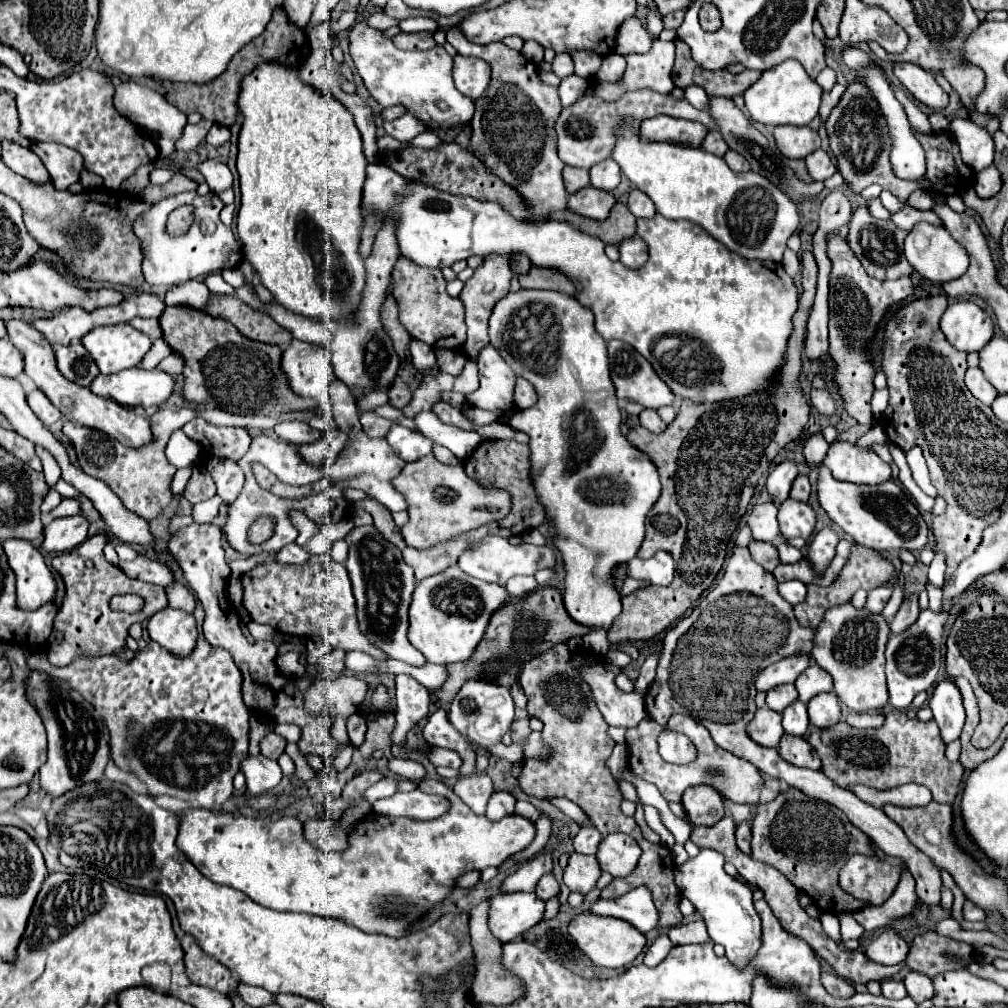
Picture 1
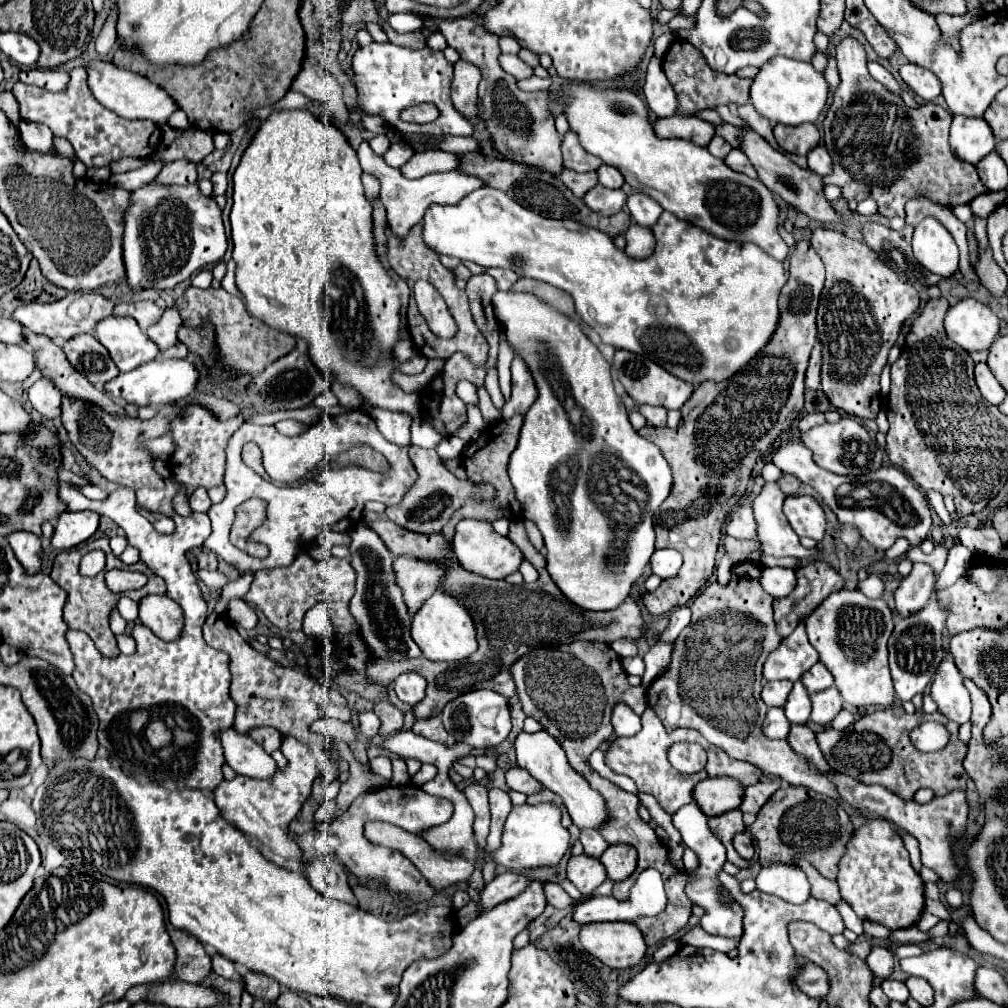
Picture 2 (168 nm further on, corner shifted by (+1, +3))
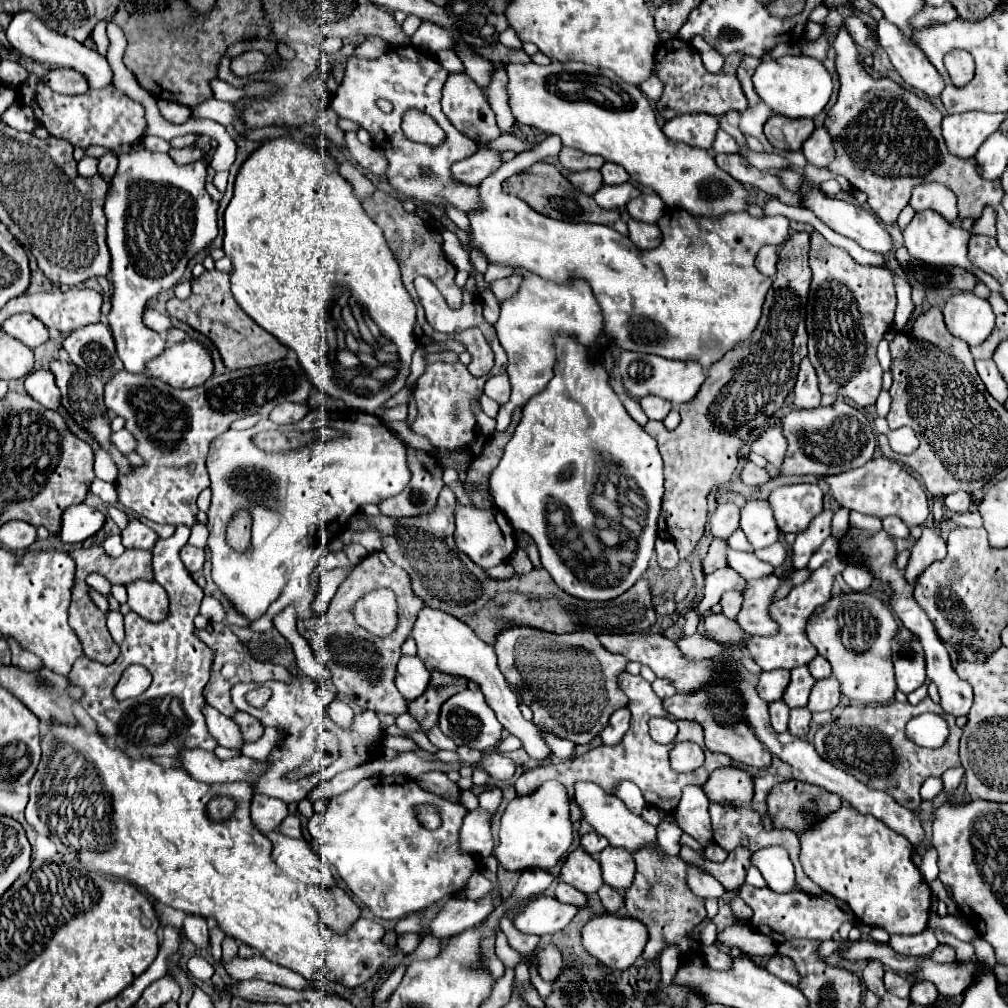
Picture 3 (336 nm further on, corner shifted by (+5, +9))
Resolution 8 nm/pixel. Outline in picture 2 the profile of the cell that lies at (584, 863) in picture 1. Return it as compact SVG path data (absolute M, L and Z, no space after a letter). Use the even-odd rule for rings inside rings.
M571 856L569 864L567 864L567 880L571 880L571 884L585 896L589 898L593 894L593 890L603 884L607 878L607 872L603 868L603 864L597 858L591 856Z

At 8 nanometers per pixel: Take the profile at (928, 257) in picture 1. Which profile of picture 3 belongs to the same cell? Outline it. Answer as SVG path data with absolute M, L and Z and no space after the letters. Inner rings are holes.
M923 210L923 212L917 212L915 218L909 222L909 226L903 230L903 238L905 238L905 248L909 250L909 254L925 264L931 264L931 266L949 266L949 264L955 264L955 266L963 266L963 268L975 274L990 291L996 291L1001 293L1001 285L991 275L975 268L967 260L967 242L971 238L971 234L967 230L961 230L953 224L949 224L941 214L937 214L935 210Z

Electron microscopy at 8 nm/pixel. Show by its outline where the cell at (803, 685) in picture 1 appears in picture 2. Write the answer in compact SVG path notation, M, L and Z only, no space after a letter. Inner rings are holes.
M817 662L813 668L805 672L805 676L801 676L801 682L809 690L809 694L815 694L815 692L827 690L829 686L833 686L833 676L821 662Z

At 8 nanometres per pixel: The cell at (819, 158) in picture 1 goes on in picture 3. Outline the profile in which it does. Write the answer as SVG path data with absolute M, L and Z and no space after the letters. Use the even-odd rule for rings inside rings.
M825 126L817 128L807 142L803 144L803 154L807 158L809 164L813 166L829 166L835 160L835 146L833 146L833 138L827 132Z

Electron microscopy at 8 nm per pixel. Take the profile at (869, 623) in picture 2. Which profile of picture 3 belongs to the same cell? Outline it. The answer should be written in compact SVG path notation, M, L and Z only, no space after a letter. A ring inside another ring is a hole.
M841 594L831 598L821 614L813 614L807 624L807 636L817 652L829 660L841 692L861 704L887 704L897 690L891 640L897 634L897 622L889 608L871 594Z

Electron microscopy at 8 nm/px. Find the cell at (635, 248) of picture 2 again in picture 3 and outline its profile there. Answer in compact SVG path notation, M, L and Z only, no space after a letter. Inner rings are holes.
M629 220L627 224L629 224L629 238L637 248L649 250L661 244L661 230L657 224L647 224L639 220Z

